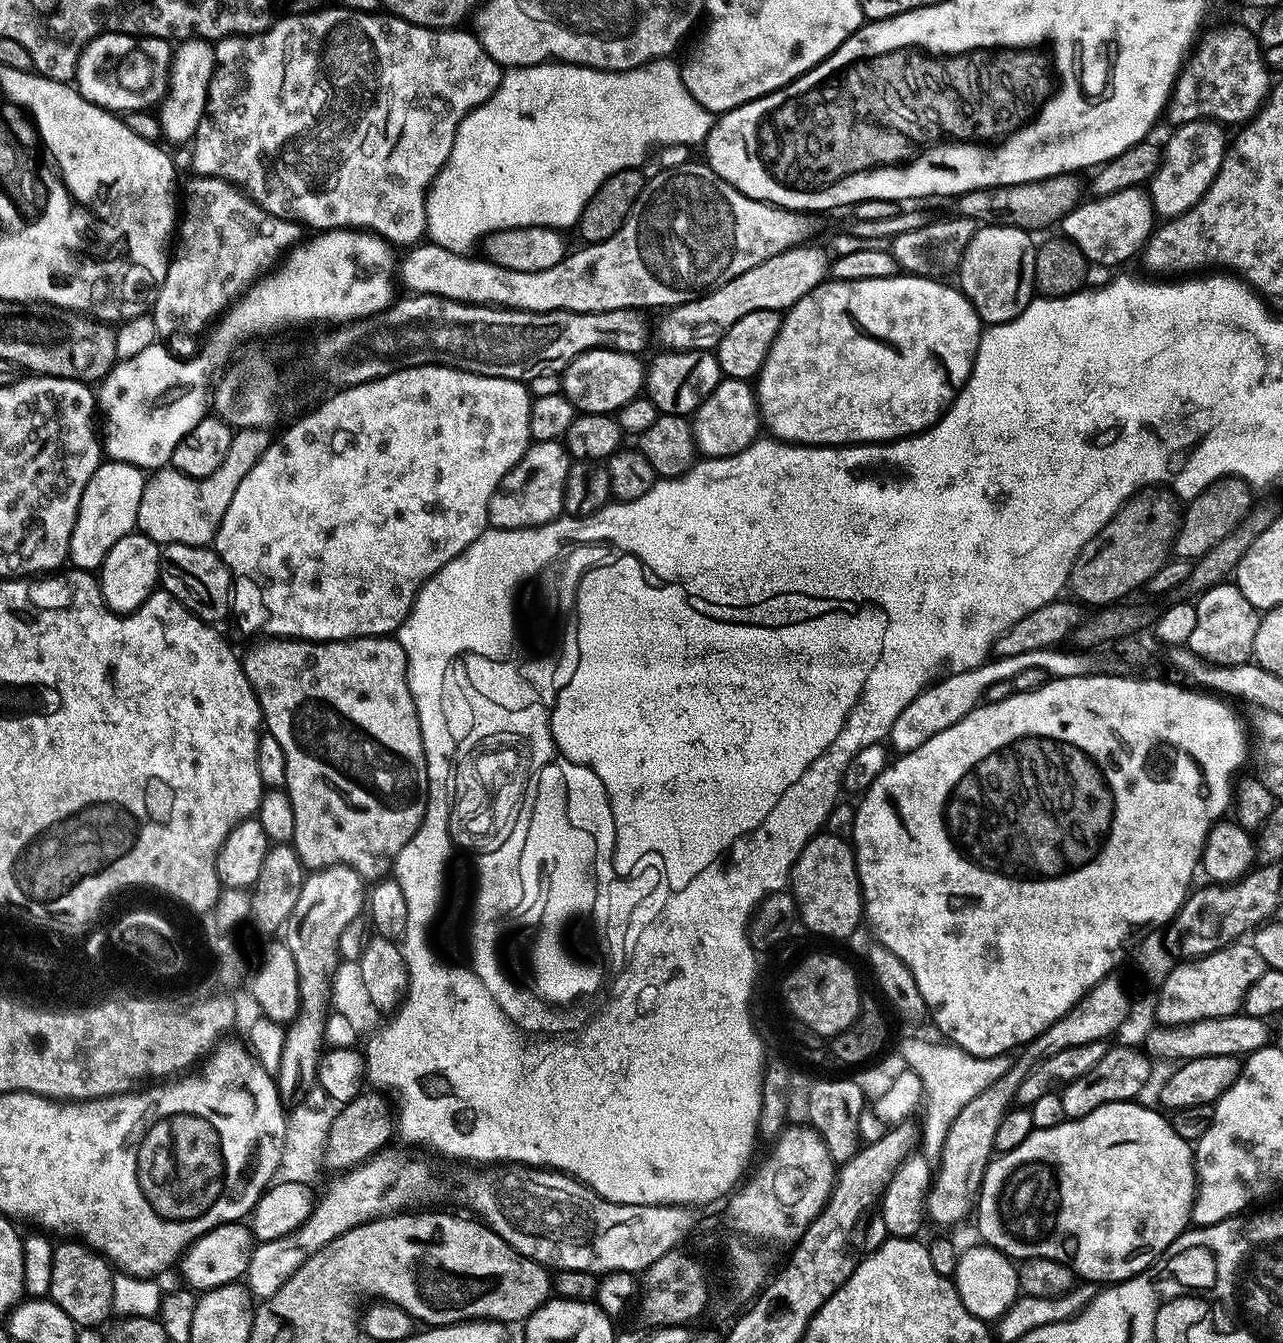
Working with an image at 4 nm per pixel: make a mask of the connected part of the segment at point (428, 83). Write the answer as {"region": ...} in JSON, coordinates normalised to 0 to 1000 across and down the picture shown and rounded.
{"region":[[[267,4],[250,6],[242,10],[224,10],[213,14],[207,24],[197,27],[177,27],[175,30],[168,31],[168,48],[162,65],[162,75],[157,91],[154,94],[150,110],[150,128],[154,131],[169,131],[178,134],[185,140],[196,146],[200,152],[214,161],[241,167],[243,171],[258,171],[271,170],[289,173],[303,182],[316,182],[323,183],[331,178],[332,147],[338,133],[348,124],[351,112],[354,109],[354,100],[363,85],[377,77],[385,67],[388,67],[391,49],[379,40],[379,37],[371,31],[367,23],[344,22],[330,21],[305,10],[281,10]]]}

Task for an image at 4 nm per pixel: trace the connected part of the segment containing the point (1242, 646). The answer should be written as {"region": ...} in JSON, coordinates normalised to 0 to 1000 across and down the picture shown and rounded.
{"region":[[[953,433],[935,442],[931,448],[934,466],[928,471],[924,482],[944,494],[971,494],[977,491],[978,473],[983,456],[971,446],[963,434]]]}

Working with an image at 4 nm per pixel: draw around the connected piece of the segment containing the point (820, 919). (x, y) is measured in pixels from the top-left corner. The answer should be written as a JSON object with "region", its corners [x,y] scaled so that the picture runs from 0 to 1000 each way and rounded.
{"region":[[[645,618],[631,625],[622,642],[617,646],[616,663],[620,669],[623,687],[636,697],[658,700],[667,694],[673,685],[673,666],[667,647],[667,636],[661,625],[648,622]]]}

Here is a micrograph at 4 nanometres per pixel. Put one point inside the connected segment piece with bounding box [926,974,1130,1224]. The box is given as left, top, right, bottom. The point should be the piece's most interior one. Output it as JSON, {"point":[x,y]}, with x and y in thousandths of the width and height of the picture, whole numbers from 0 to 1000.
{"point":[755,852]}

